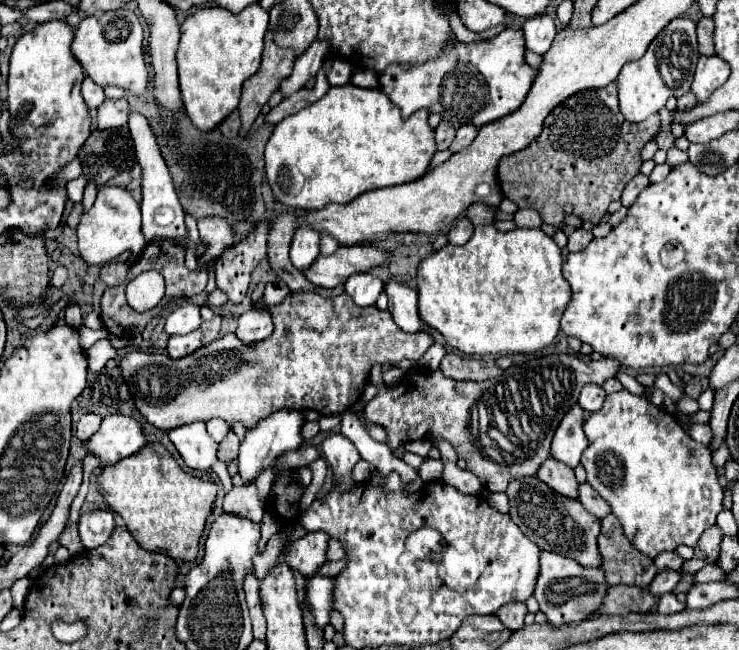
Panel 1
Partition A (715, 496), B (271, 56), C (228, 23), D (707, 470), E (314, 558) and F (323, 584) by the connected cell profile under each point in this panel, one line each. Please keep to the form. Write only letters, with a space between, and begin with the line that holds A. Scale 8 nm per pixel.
A D
B
C
E
F

